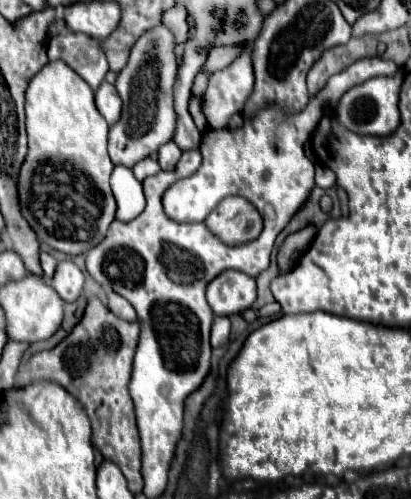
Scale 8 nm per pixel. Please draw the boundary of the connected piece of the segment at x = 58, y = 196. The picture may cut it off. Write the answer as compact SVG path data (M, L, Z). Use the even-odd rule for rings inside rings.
M49 62L37 78L29 82L25 95L26 132L29 134L29 154L19 174L19 206L25 220L31 224L41 242L49 244L69 256L85 254L97 246L109 224L115 218L115 198L109 188L109 176L113 172L111 158L107 154L107 122L99 114L93 90L75 74L65 62Z

